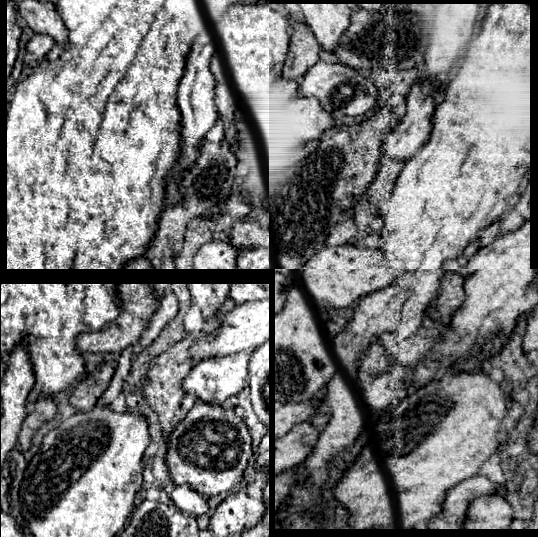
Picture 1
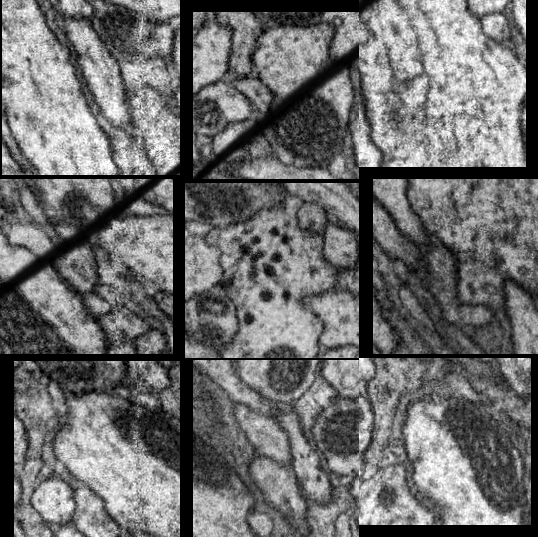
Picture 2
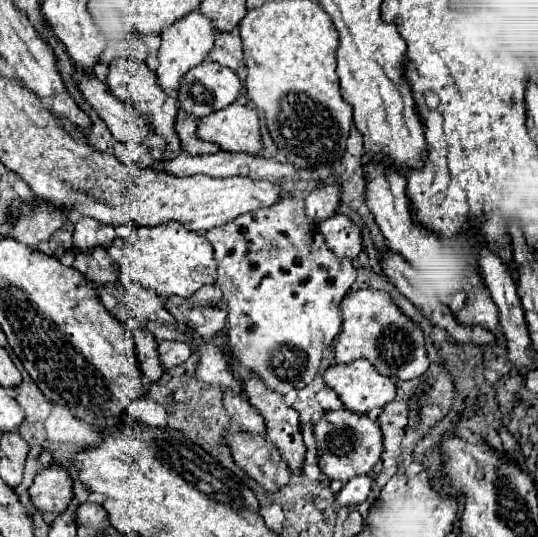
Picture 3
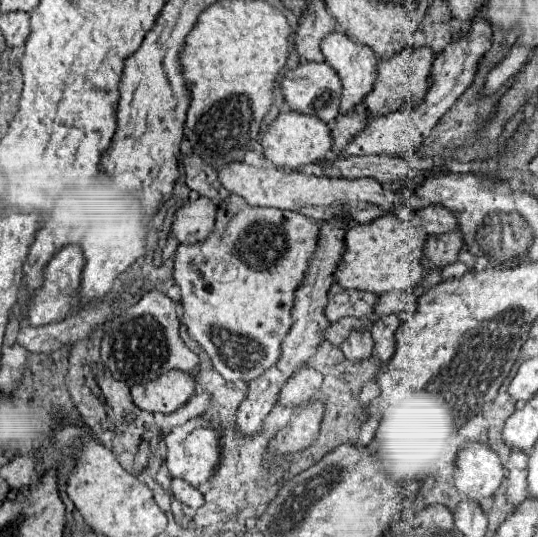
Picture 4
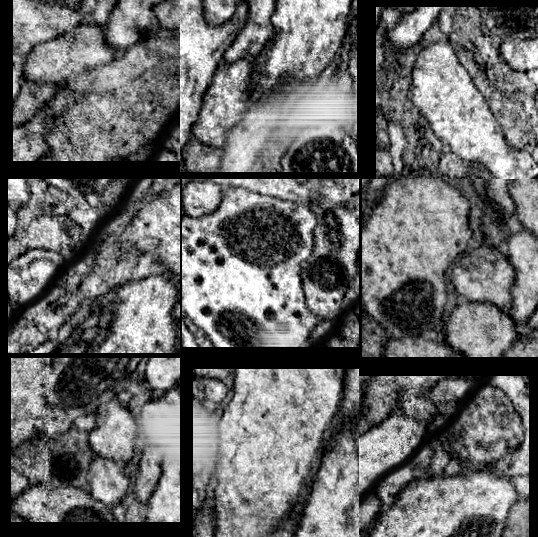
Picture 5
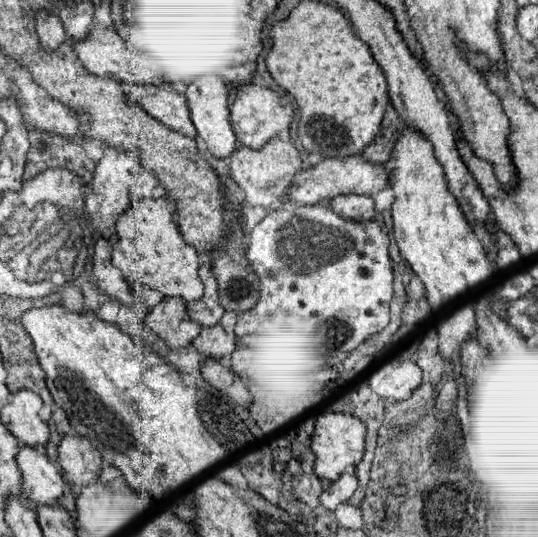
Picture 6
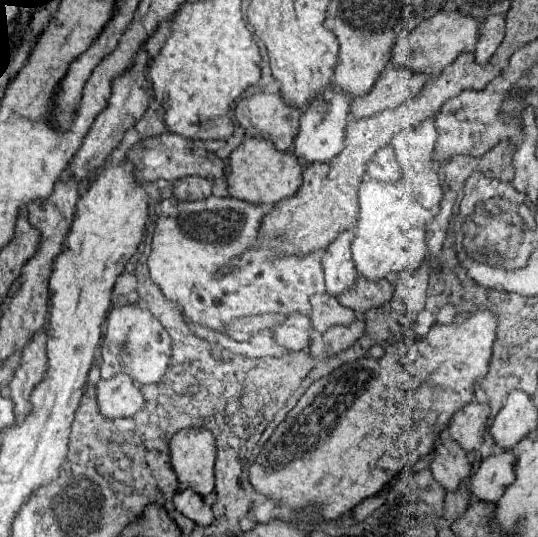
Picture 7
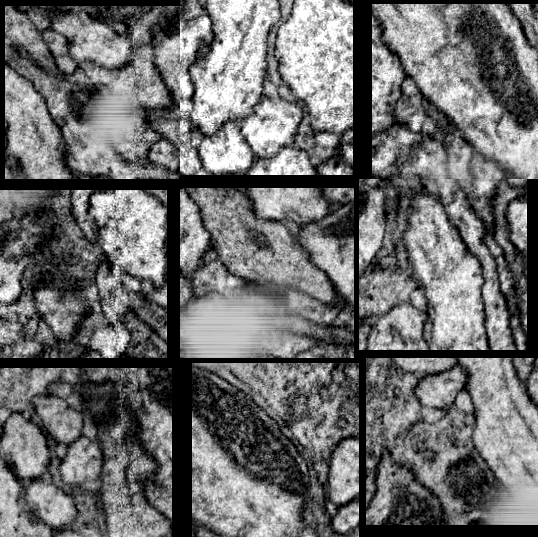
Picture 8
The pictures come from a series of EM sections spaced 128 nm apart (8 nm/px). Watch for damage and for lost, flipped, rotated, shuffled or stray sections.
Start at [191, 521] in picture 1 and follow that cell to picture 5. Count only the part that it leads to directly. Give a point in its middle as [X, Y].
[441, 87]

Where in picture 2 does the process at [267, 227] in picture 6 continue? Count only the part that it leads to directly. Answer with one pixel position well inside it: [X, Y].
[268, 264]

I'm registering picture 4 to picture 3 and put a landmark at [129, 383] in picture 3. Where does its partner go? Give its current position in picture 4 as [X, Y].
[408, 383]

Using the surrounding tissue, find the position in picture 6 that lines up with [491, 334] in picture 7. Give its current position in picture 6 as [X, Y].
[52, 343]

